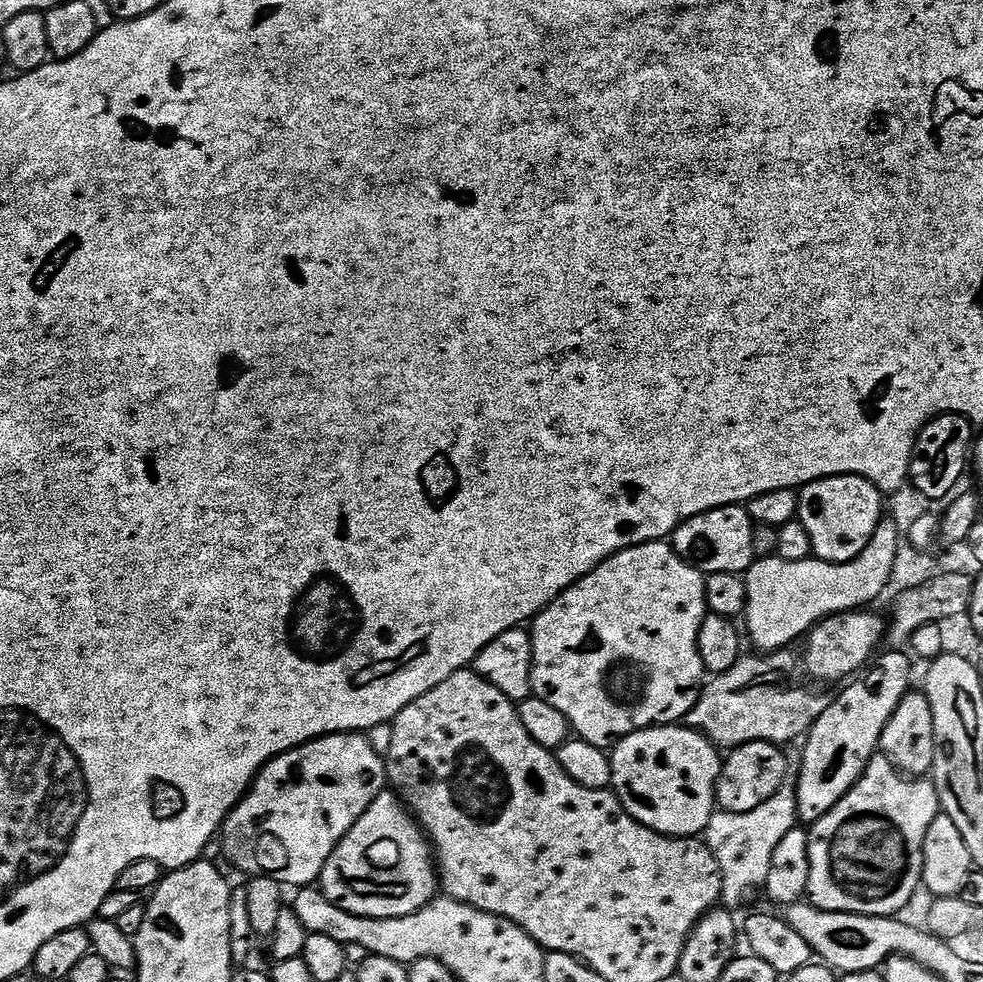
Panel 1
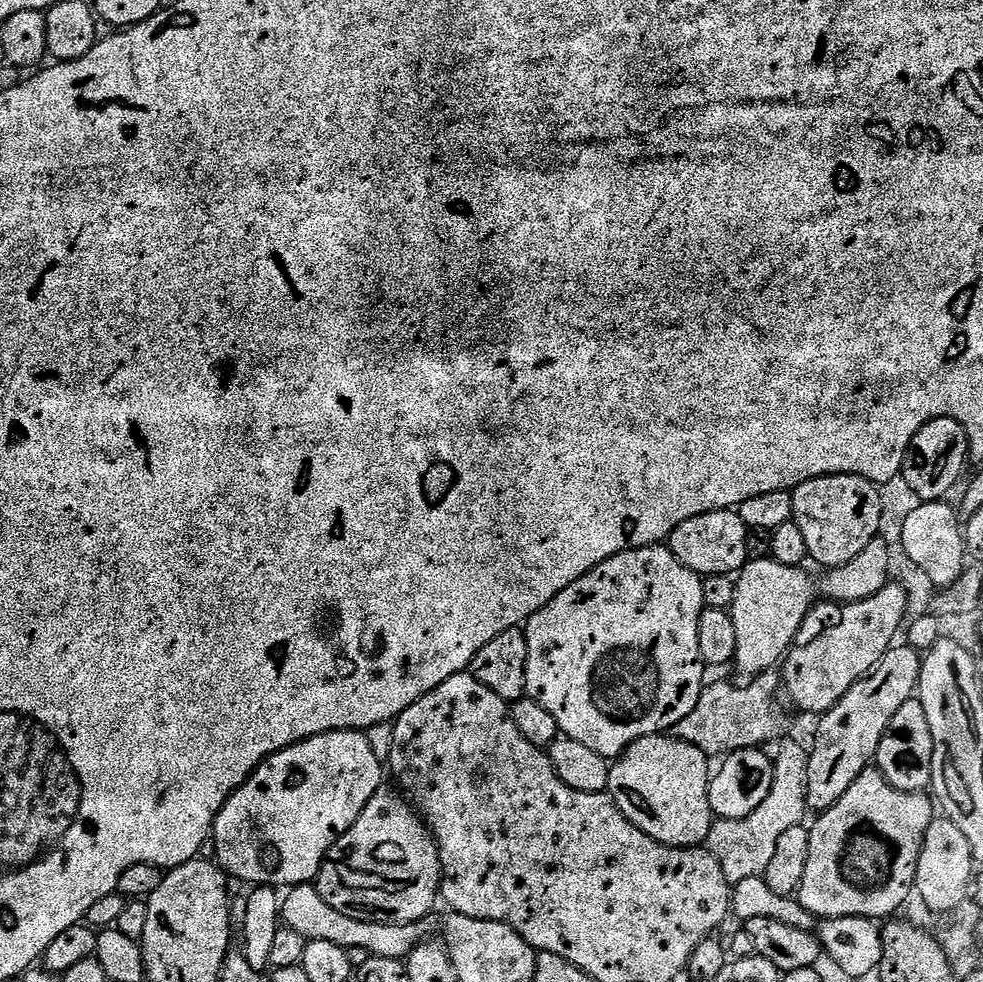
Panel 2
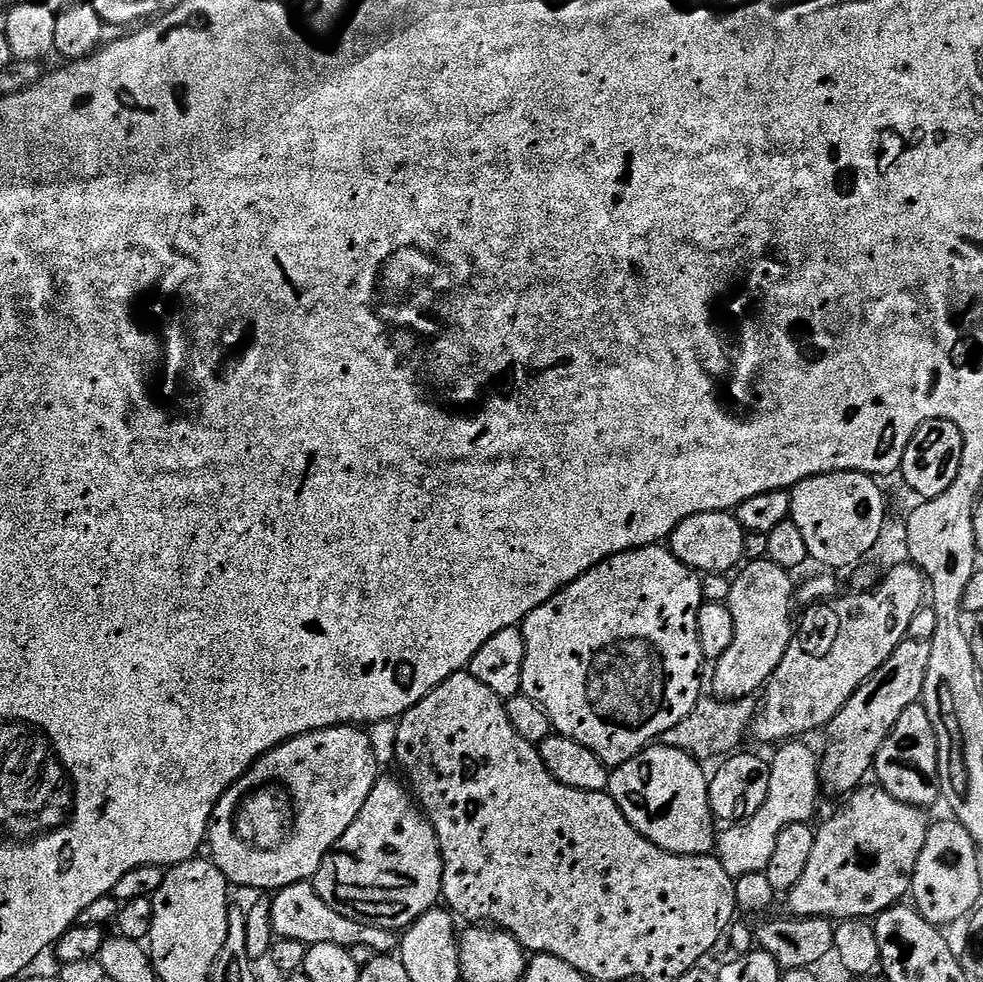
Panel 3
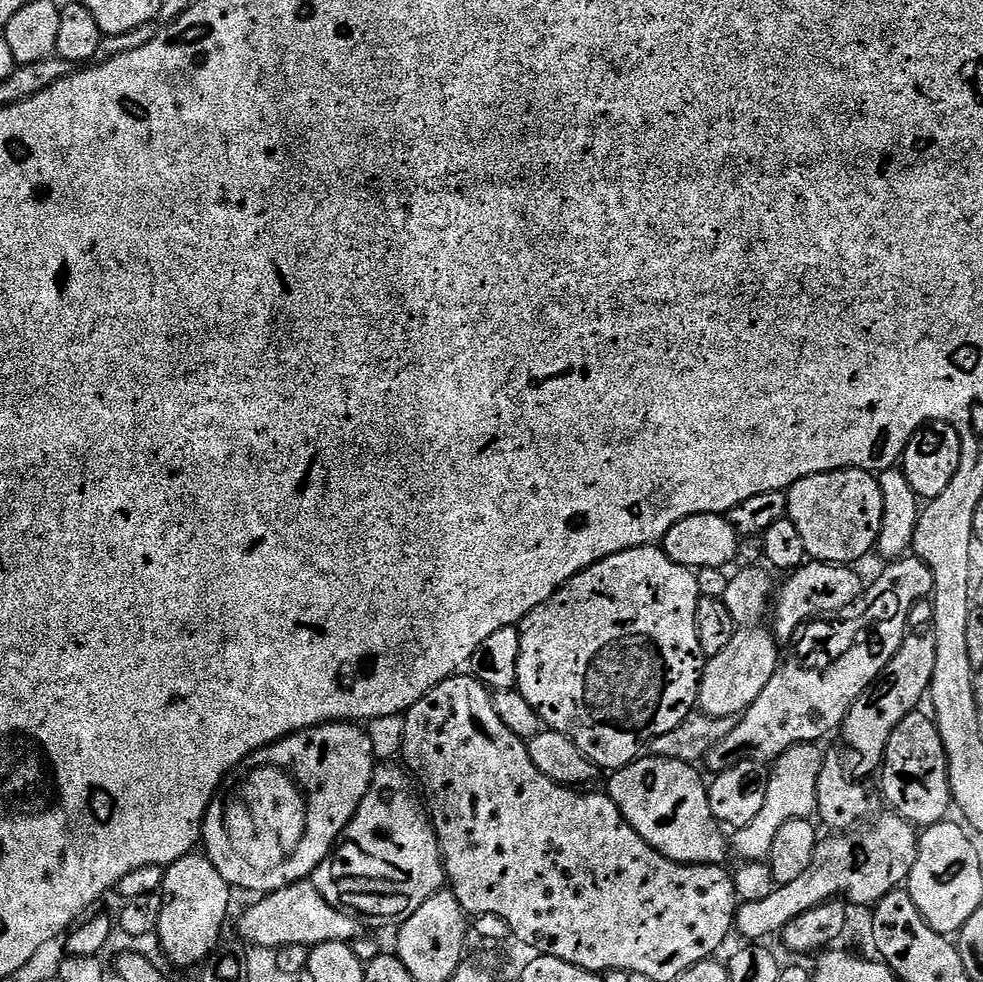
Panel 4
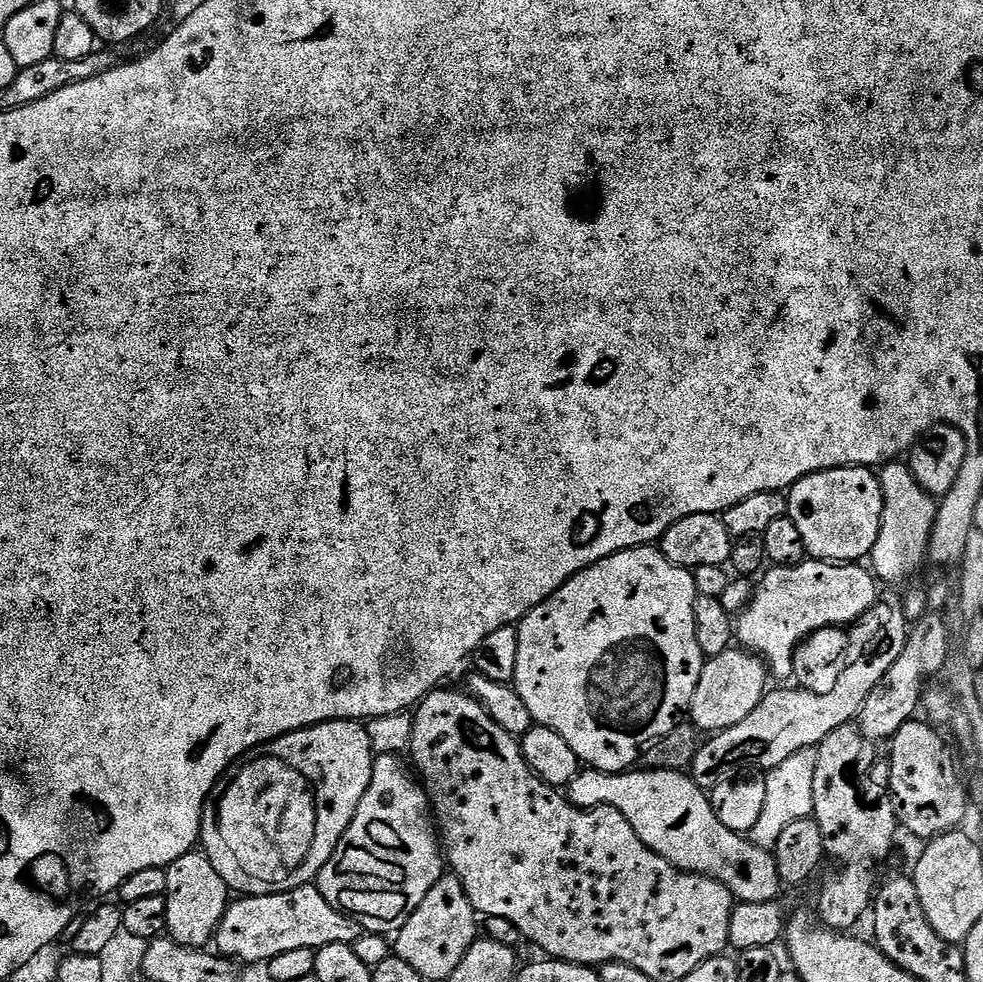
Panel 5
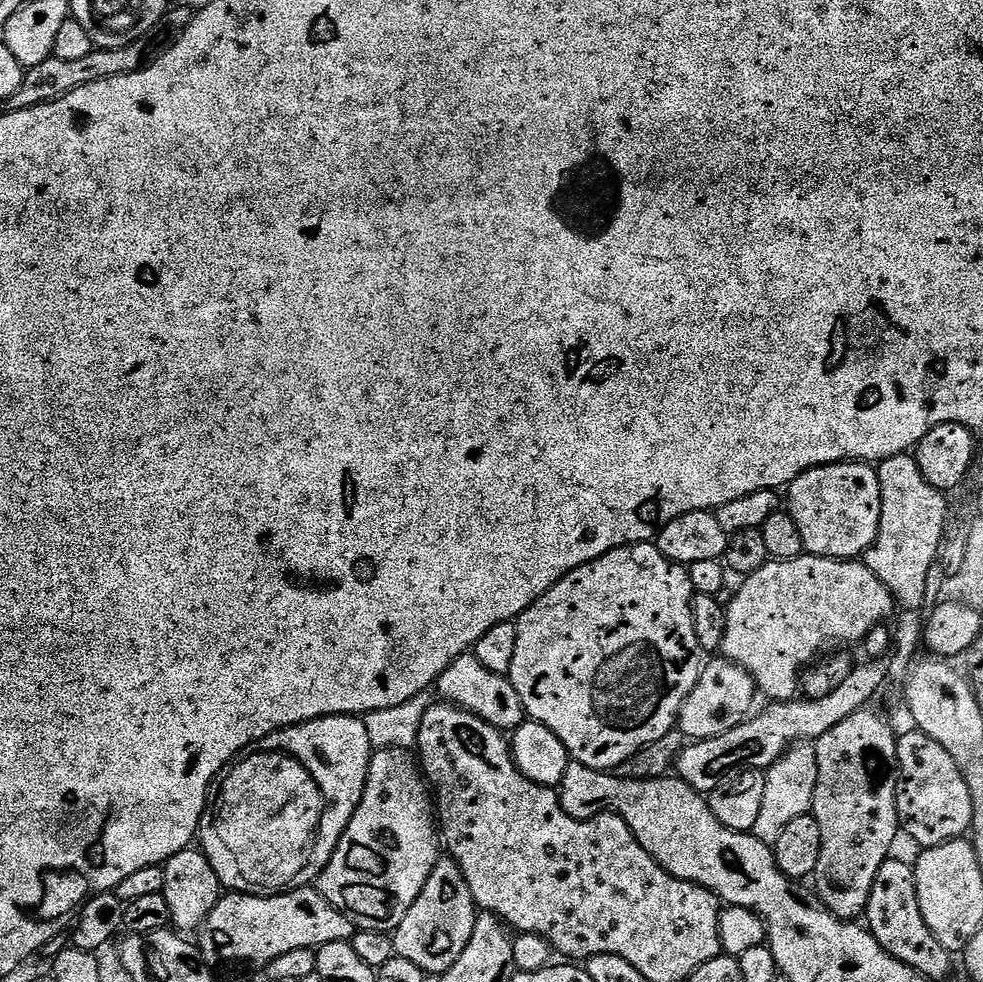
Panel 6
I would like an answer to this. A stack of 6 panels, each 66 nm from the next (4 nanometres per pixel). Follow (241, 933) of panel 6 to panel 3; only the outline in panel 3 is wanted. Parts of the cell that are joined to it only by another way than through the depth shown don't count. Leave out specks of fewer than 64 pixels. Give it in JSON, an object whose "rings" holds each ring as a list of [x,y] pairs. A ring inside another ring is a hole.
{"rings":[[[315,883],[291,884],[279,889],[270,901],[273,930],[281,940],[297,940],[309,946],[322,942],[334,942],[343,948],[370,946],[377,954],[391,953],[397,947],[398,936],[395,931],[354,922],[354,918],[346,918],[338,914],[338,910],[330,910],[330,906],[326,906],[326,902],[322,902],[317,894]]]}

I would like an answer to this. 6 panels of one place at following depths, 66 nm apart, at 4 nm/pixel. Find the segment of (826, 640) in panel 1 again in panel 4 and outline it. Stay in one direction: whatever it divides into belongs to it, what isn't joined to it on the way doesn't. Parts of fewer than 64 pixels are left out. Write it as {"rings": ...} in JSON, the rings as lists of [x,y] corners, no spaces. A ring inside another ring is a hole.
{"rings":[[[915,554],[897,558],[887,565],[888,569],[877,578],[873,584],[867,585],[866,591],[859,600],[855,600],[850,608],[843,608],[835,617],[836,624],[828,618],[807,625],[806,633],[812,639],[812,644],[820,648],[824,640],[829,640],[836,648],[841,648],[844,653],[836,660],[833,668],[819,672],[816,668],[807,668],[804,664],[784,664],[777,667],[776,672],[768,680],[767,686],[758,694],[758,698],[744,712],[742,719],[736,723],[734,730],[713,746],[706,757],[709,773],[715,774],[730,770],[730,766],[738,766],[744,760],[753,760],[759,764],[767,765],[775,762],[783,752],[799,744],[810,744],[823,741],[823,736],[828,736],[832,731],[839,729],[848,717],[849,710],[862,693],[872,687],[874,681],[886,670],[890,658],[898,654],[904,637],[909,635],[908,619],[911,610],[920,600],[927,600],[935,590],[934,574],[930,566]]]}

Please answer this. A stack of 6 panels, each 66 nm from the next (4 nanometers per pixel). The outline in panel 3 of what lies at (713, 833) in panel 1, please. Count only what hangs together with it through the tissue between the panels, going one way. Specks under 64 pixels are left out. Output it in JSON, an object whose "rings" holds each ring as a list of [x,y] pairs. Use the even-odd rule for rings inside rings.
{"rings":[[[793,738],[781,743],[770,756],[770,790],[766,802],[754,814],[739,824],[729,824],[716,837],[714,854],[726,866],[726,874],[733,878],[755,878],[767,873],[778,834],[786,826],[809,823],[816,812],[816,803],[822,797],[820,782],[821,757],[803,739]]]}

